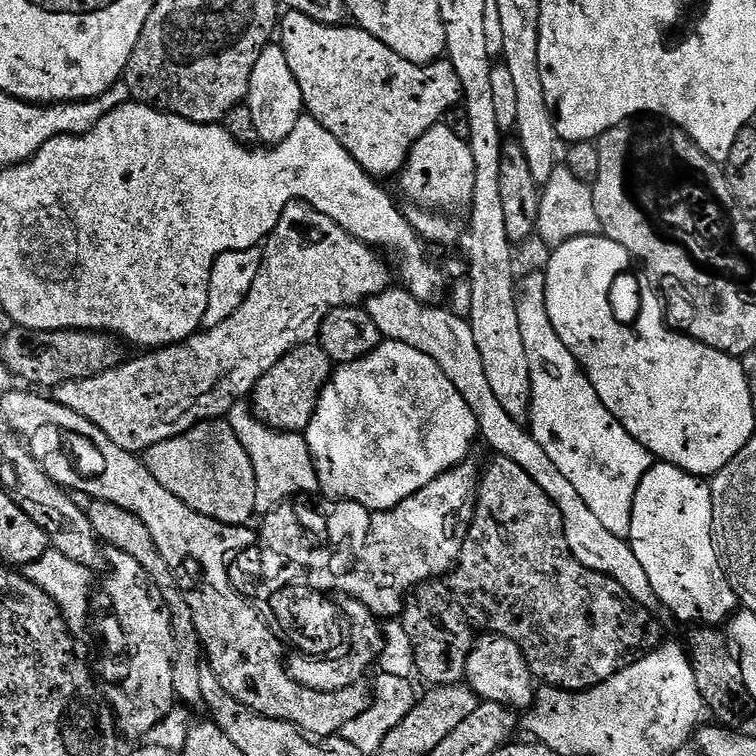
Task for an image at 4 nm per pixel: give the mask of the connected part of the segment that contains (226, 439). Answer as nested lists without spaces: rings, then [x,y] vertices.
[[[227,419],[204,420],[195,424],[190,430],[170,438],[166,442],[158,442],[143,453],[144,465],[174,494],[174,498],[182,498],[190,510],[198,514],[206,514],[206,518],[214,518],[223,524],[248,524],[256,511],[256,475],[254,462],[250,462],[250,454],[246,454],[246,446],[238,442],[238,434],[229,426]]]

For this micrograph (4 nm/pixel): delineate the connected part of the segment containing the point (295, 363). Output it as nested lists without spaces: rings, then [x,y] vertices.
[[[319,343],[299,344],[272,367],[256,383],[250,397],[250,407],[266,426],[279,432],[307,433],[310,418],[318,406],[318,398],[328,385],[334,371],[332,359],[322,350]]]

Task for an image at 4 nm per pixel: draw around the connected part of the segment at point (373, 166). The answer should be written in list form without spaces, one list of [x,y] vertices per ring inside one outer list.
[[[288,10],[278,20],[278,43],[286,54],[286,62],[290,62],[290,70],[293,72],[294,78],[298,78],[298,90],[302,90],[302,98],[304,99],[307,115],[313,116],[322,127],[330,130],[330,134],[334,134],[334,138],[338,138],[338,142],[342,142],[342,146],[350,154],[350,158],[354,158],[354,162],[358,162],[358,166],[362,166],[362,170],[366,170],[369,176],[373,178],[384,178],[380,176],[394,175],[393,177],[395,177],[397,174],[403,173],[414,142],[418,142],[418,138],[422,138],[422,134],[429,132],[435,124],[441,123],[445,119],[444,115],[455,104],[457,107],[461,103],[462,97],[460,95],[458,74],[454,74],[454,66],[446,58],[438,59],[432,64],[415,64],[398,54],[394,54],[394,50],[390,50],[390,46],[378,42],[378,38],[374,38],[359,26],[348,27],[338,24],[314,22],[314,18],[306,18],[306,14]]]

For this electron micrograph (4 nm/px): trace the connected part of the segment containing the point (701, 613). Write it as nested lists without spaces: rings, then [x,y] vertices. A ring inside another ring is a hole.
[[[663,462],[653,463],[652,469],[645,474],[642,482],[638,486],[638,494],[634,494],[634,510],[630,518],[630,534],[627,541],[634,550],[634,555],[638,558],[638,562],[642,566],[642,570],[646,570],[646,578],[650,578],[650,586],[654,586],[654,594],[660,599],[661,605],[672,616],[677,616],[682,623],[687,626],[720,626],[725,623],[737,611],[738,601],[734,590],[730,586],[730,582],[726,578],[726,574],[720,565],[720,554],[716,551],[714,542],[712,541],[712,523],[714,522],[714,510],[712,509],[712,489],[699,476],[690,476],[678,466],[673,464],[665,464]]]

